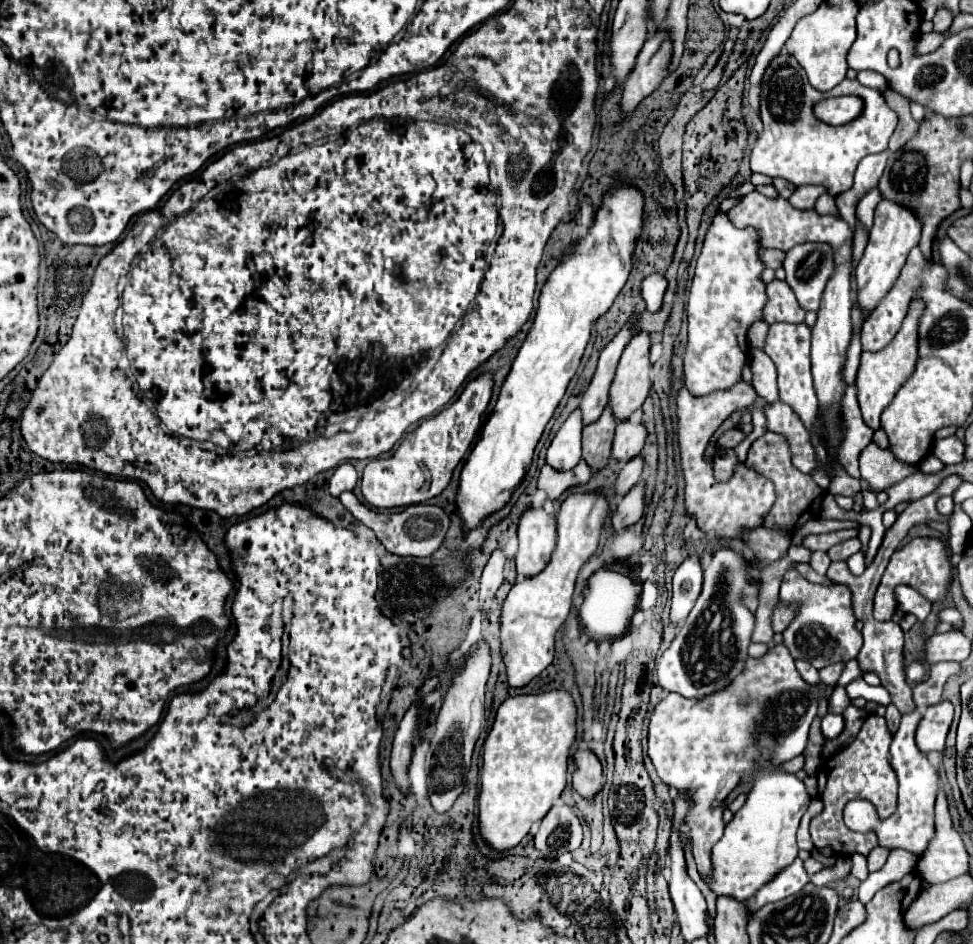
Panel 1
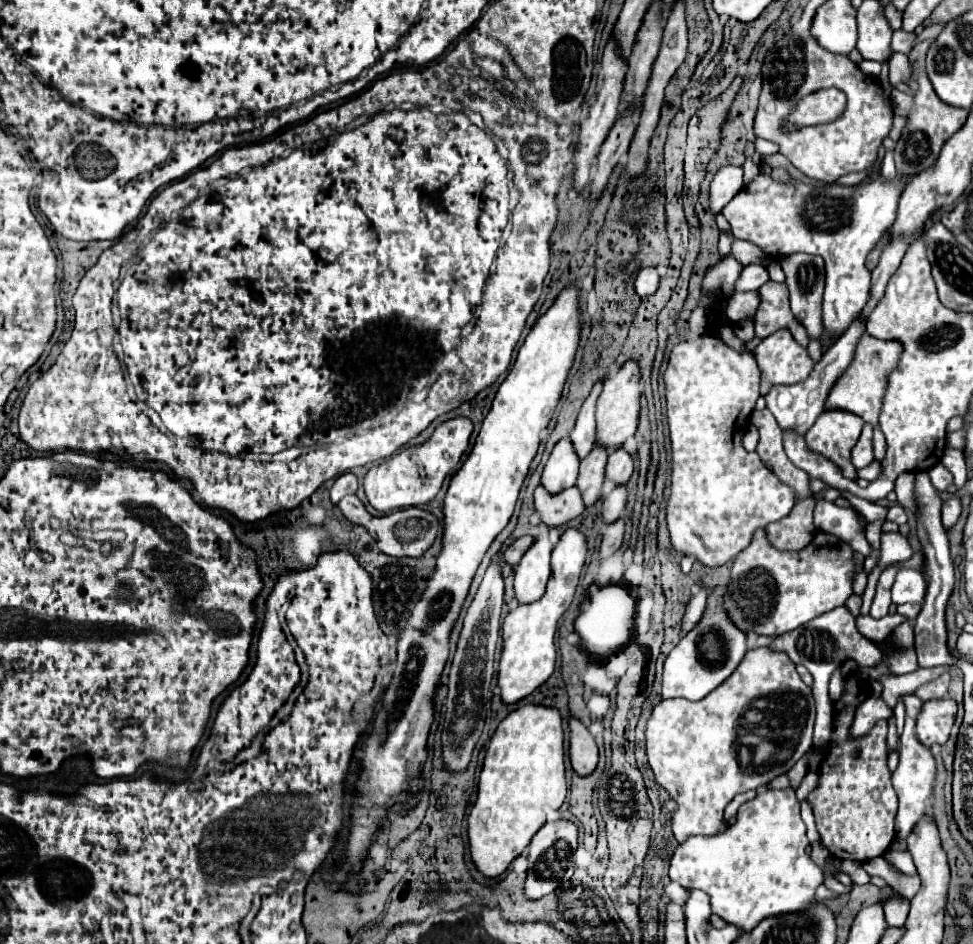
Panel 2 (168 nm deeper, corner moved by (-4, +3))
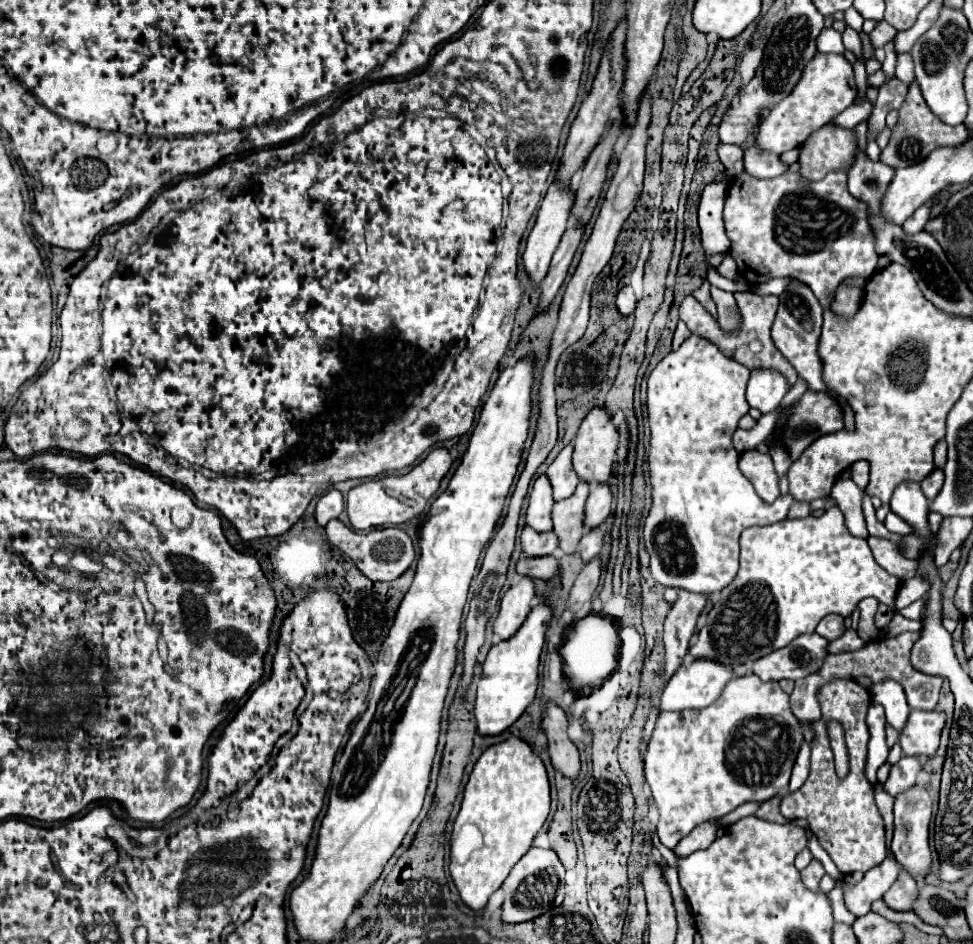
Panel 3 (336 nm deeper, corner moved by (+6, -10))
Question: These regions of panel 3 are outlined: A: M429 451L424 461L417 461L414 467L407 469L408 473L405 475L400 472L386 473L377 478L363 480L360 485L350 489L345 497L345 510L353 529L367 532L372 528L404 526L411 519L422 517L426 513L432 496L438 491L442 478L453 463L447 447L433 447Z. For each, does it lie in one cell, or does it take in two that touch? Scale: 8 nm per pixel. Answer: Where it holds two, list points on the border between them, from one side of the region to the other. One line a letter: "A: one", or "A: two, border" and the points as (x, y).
A: one

